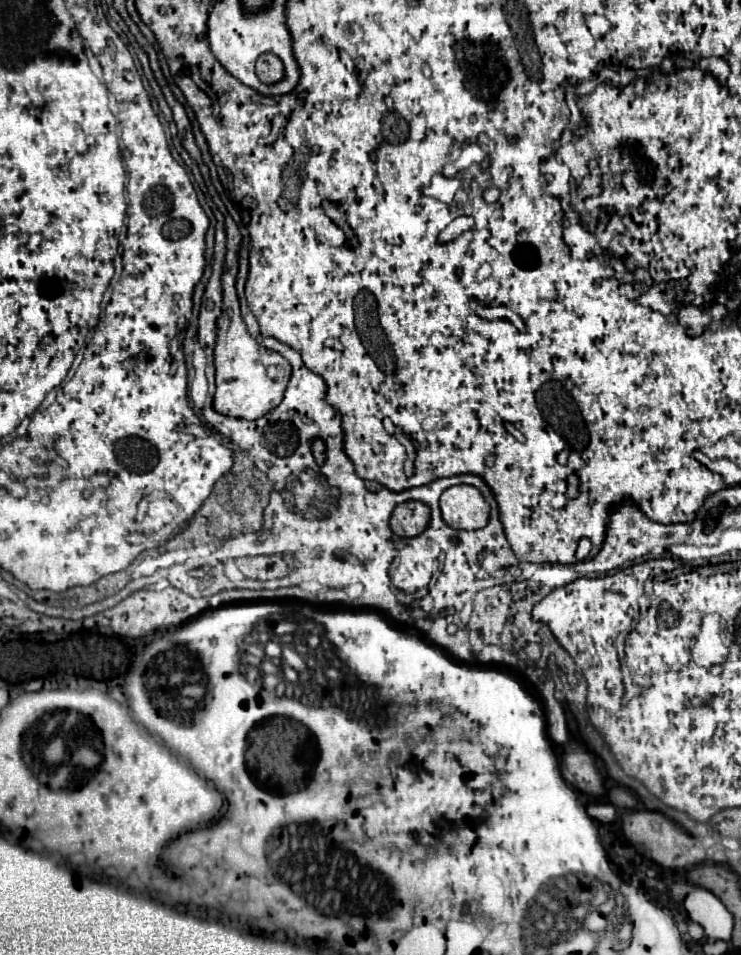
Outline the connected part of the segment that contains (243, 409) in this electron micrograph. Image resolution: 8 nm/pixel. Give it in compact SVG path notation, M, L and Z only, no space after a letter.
M226 225L226 257L224 257L224 271L222 271L222 317L218 317L218 337L214 347L214 367L216 367L216 393L214 393L214 409L228 417L238 419L258 419L266 415L270 409L278 407L284 397L288 379L290 379L290 363L278 355L262 347L256 339L250 337L246 331L244 319L240 315L240 303L236 297L236 273L238 273L238 247L240 247L240 231L236 225Z

